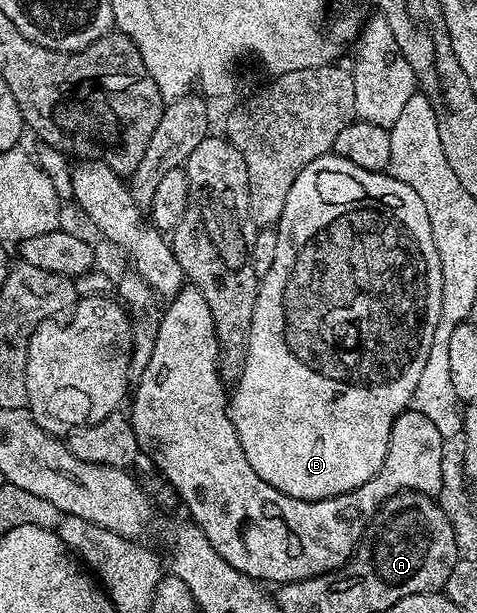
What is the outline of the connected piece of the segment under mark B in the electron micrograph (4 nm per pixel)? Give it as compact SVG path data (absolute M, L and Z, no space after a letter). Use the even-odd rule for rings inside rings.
M332 152L311 160L311 164L307 164L307 168L295 176L295 184L291 184L291 192L287 192L287 200L279 211L275 229L278 234L275 260L257 288L255 316L251 316L245 363L227 402L229 419L233 421L233 432L239 436L247 464L259 472L263 481L287 496L314 502L351 492L367 484L367 480L379 472L387 456L391 428L409 406L415 384L423 372L423 364L427 364L427 356L431 352L431 340L439 324L441 307L441 265L435 240L432 239L431 220L428 219L427 208L423 206L419 192L389 172L364 170L359 168L359 164L351 164L351 160Z

